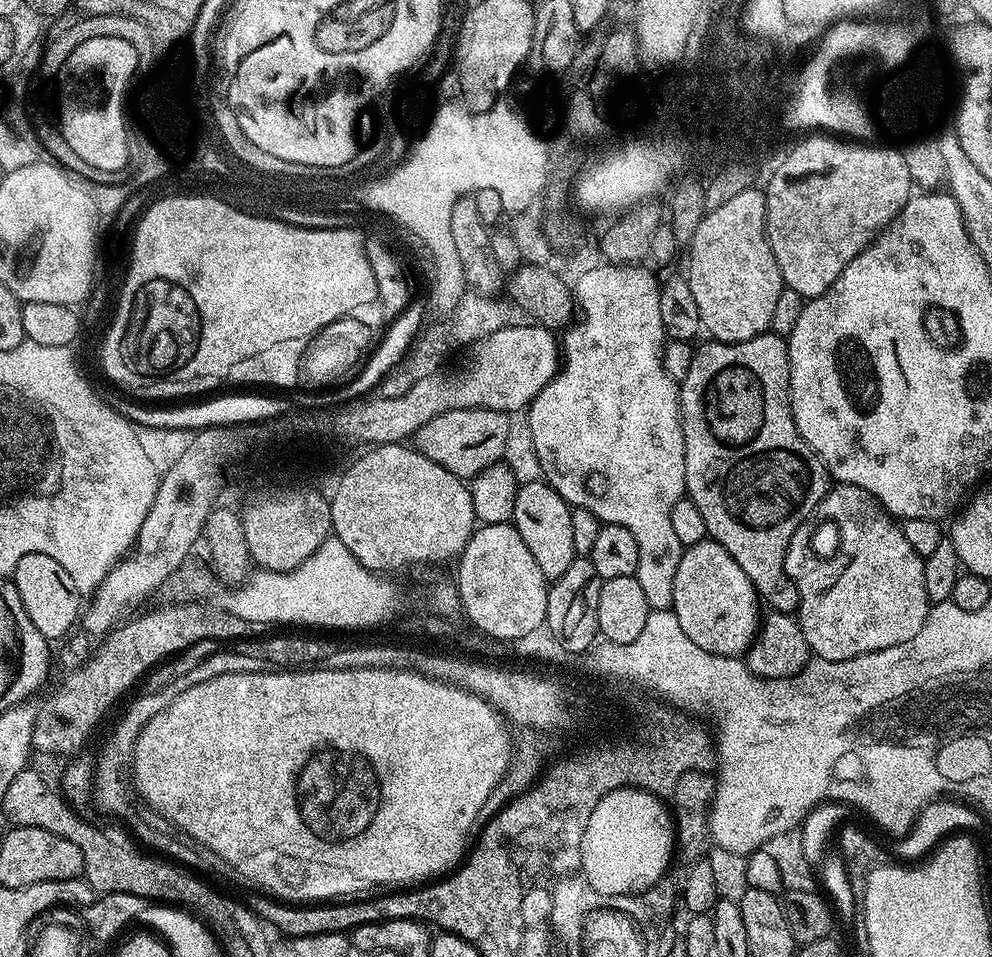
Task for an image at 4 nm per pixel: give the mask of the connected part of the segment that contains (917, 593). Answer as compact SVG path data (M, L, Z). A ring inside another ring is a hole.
M837 483L835 487L825 494L824 501L817 506L814 516L815 519L829 520L830 523L836 524L837 530L840 531L840 552L834 553L829 560L823 560L816 553L816 528L812 525L812 522L805 522L798 526L794 538L790 538L790 546L788 547L786 562L784 563L786 574L796 583L796 589L800 595L798 619L800 621L800 629L806 638L809 649L822 660L849 660L850 658L858 658L859 656L865 656L878 650L886 650L890 646L898 646L902 642L910 642L910 638L914 638L914 634L918 634L918 630L922 630L922 626L928 620L930 601L928 599L928 591L926 590L924 557L919 556L910 547L910 542L906 542L906 534L902 534L899 523L893 517L889 516L884 511L884 507L866 490L862 490L858 486L850 486L849 484L842 483Z

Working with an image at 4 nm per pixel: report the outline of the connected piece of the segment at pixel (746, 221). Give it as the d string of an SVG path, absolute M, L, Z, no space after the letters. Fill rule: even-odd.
M753 186L742 190L742 194L730 198L730 202L712 208L698 226L688 252L690 254L686 279L690 286L690 294L694 294L694 302L698 305L703 331L709 332L712 335L709 337L713 341L722 344L746 342L769 331L774 318L774 305L778 303L778 294L782 294L785 288L768 237L766 195L761 189L759 192L758 188Z

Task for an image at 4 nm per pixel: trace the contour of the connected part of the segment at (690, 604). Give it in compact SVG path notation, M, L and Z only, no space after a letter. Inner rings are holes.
M706 538L694 546L685 548L682 558L678 562L678 574L674 574L674 598L672 599L671 610L676 616L678 626L682 626L684 636L694 642L694 646L702 646L715 656L743 657L747 653L749 646L756 639L758 625L762 619L762 612L756 609L758 597L750 578L726 554L724 547L711 538Z

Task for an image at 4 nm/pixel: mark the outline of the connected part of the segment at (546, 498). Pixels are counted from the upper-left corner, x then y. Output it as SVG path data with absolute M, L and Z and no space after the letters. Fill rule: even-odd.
M537 478L519 485L514 498L514 514L511 523L522 534L522 542L530 549L534 562L538 562L538 570L549 580L557 580L577 560L574 550L574 529L571 526L572 508L548 485L547 480Z

